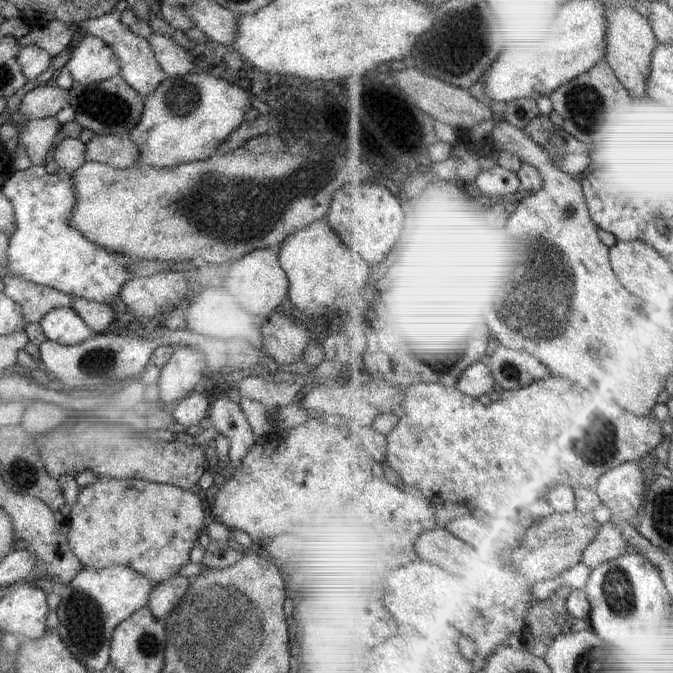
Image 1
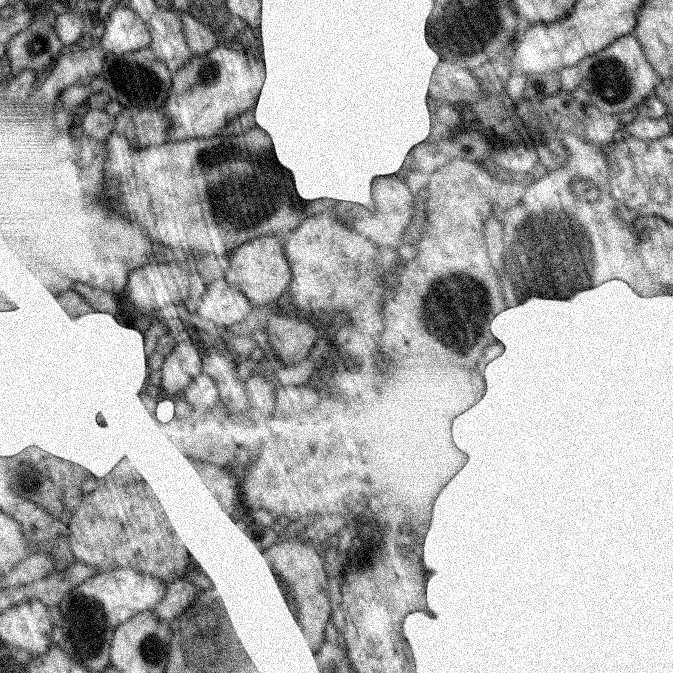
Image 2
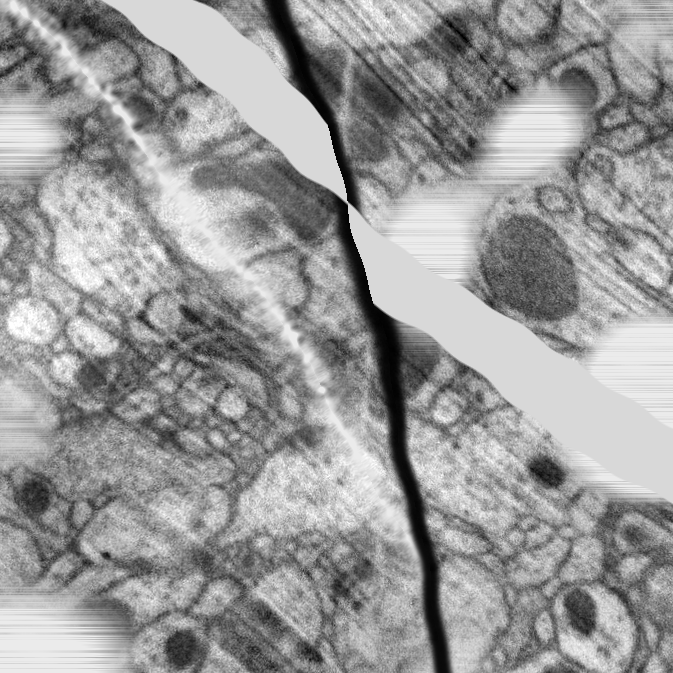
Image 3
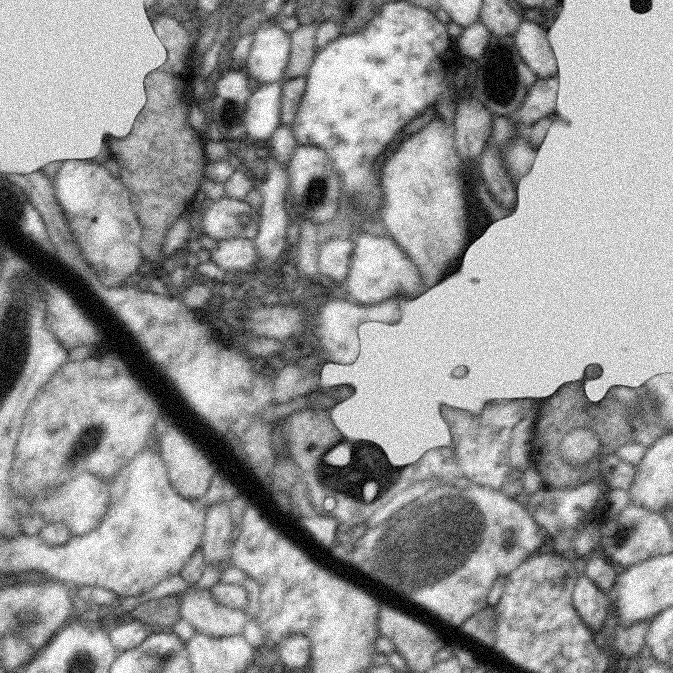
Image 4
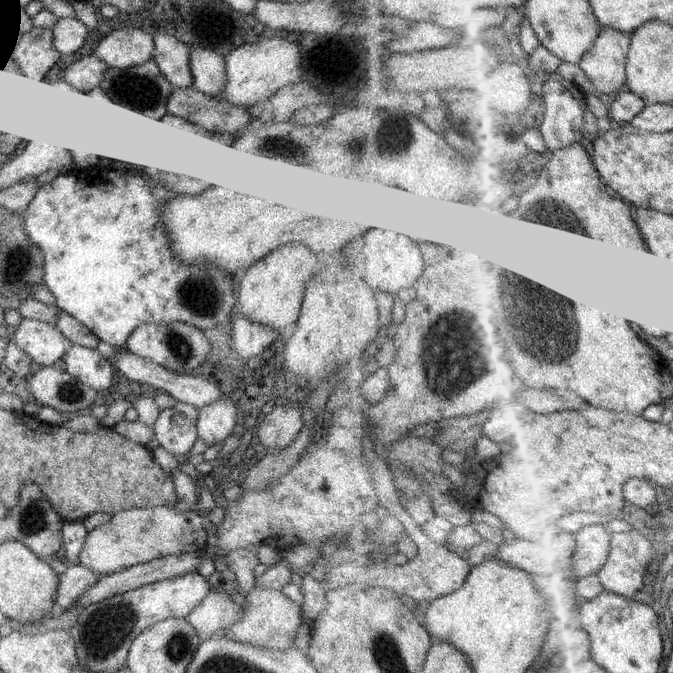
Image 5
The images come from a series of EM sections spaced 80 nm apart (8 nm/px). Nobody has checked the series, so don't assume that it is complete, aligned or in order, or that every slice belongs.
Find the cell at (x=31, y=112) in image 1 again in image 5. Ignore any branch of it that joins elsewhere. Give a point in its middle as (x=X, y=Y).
(x=85, y=74)

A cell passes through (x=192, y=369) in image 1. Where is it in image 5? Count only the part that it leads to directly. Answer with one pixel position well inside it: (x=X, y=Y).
(x=175, y=431)

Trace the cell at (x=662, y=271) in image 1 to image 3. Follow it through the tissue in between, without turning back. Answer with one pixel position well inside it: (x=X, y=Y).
(x=642, y=257)

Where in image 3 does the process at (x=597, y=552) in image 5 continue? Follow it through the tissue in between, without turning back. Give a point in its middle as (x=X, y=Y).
(x=533, y=567)

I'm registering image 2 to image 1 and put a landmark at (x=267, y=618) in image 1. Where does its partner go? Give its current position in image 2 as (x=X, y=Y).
(x=307, y=596)

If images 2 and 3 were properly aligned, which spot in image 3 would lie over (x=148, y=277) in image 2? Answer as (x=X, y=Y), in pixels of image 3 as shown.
(x=166, y=299)

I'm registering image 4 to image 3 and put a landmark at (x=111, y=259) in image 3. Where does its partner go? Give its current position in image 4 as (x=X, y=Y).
(x=349, y=90)

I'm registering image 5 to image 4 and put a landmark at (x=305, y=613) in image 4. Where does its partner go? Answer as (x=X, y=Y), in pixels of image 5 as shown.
(x=600, y=477)

